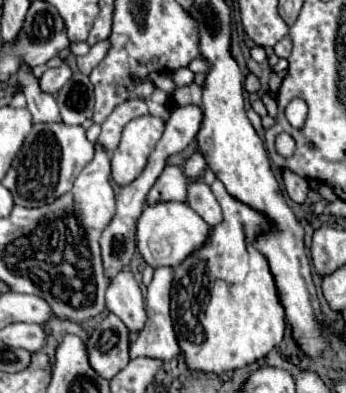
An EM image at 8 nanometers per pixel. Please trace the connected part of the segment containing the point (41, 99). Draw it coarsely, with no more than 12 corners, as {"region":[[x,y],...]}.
{"region":[[27,64],[17,70],[17,82],[27,98],[33,122],[61,120],[53,94],[39,86]]}

